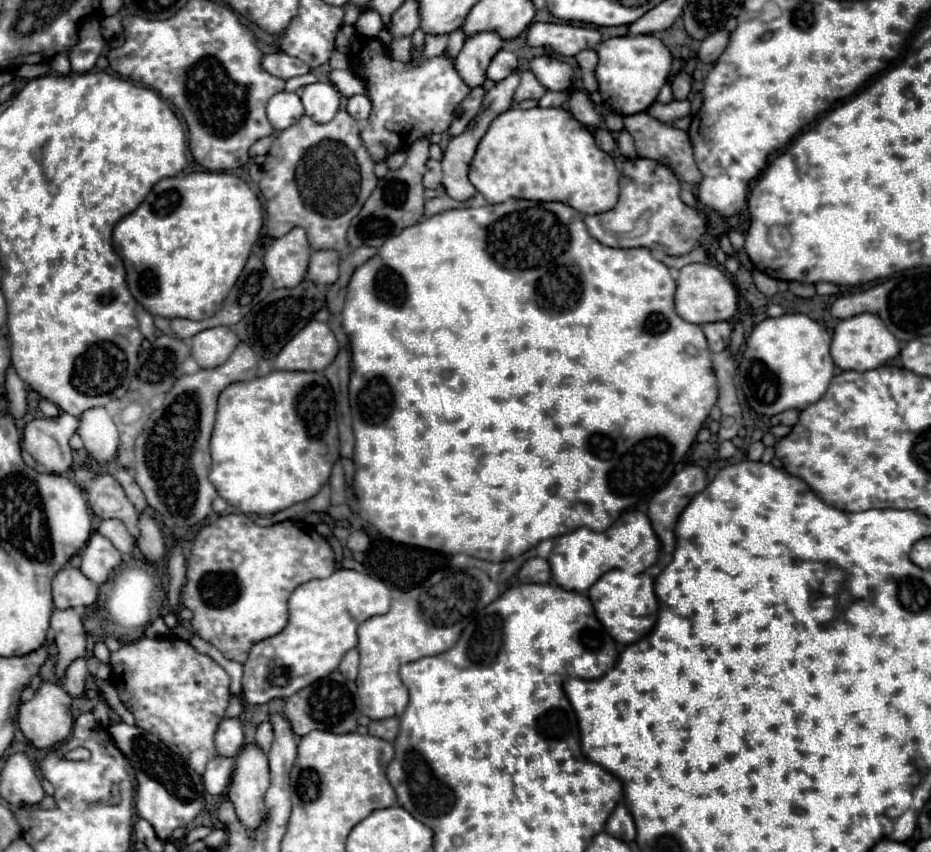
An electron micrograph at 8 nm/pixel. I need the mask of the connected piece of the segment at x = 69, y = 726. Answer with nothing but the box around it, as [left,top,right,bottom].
[17,683,73,749]

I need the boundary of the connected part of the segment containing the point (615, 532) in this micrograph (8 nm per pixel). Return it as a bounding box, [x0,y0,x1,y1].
[549,511,661,593]

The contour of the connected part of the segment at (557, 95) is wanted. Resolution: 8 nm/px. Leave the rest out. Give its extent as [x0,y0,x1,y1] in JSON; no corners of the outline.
[539,91,567,107]

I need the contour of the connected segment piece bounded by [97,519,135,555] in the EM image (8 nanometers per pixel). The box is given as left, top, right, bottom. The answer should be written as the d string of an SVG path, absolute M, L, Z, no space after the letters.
M105 519L105 521L101 521L101 525L99 525L97 531L99 531L103 537L107 537L123 555L133 553L135 541L133 541L133 537L127 533L127 527L125 527L119 519Z

